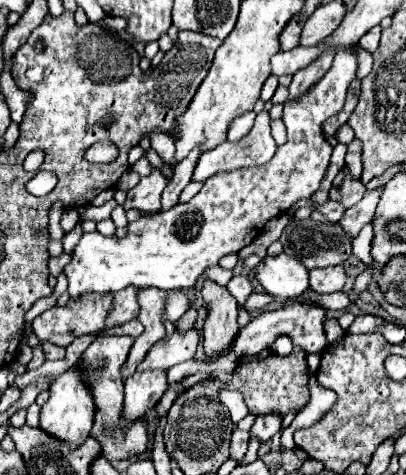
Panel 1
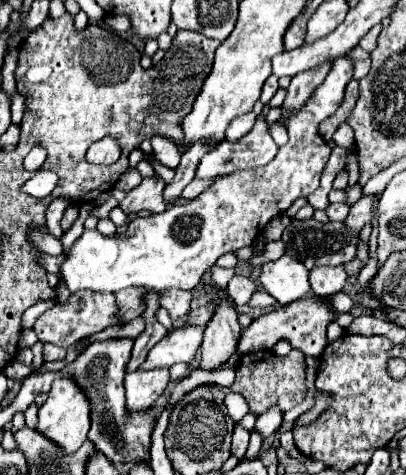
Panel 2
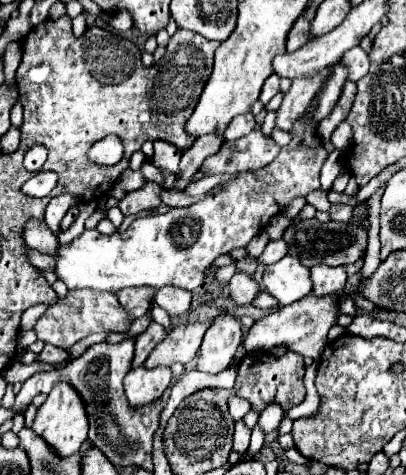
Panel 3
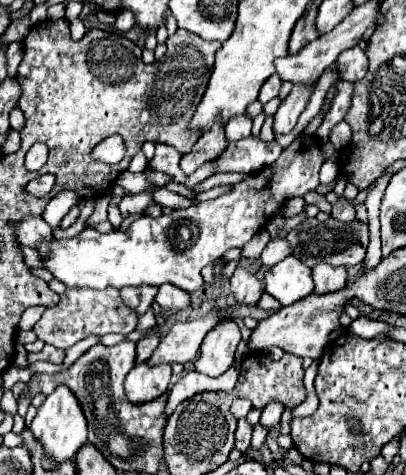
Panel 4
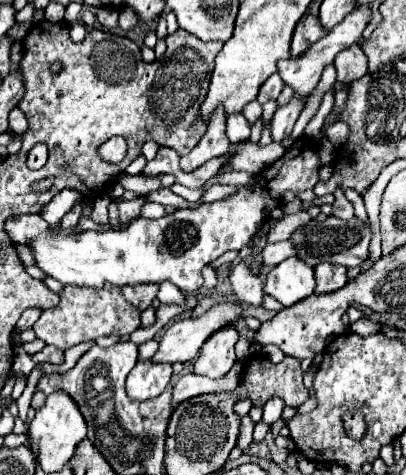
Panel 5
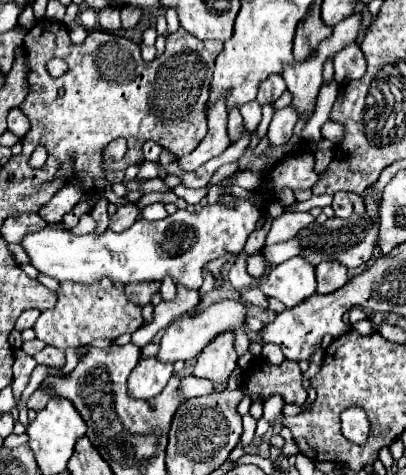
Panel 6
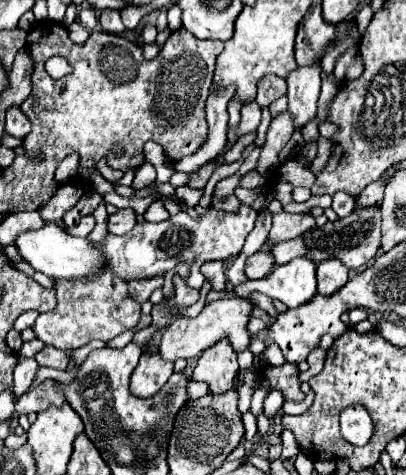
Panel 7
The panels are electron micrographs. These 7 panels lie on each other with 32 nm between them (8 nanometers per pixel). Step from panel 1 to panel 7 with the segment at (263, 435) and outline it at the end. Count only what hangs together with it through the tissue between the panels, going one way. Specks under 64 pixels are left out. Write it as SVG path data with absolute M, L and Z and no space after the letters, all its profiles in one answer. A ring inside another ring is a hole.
M280 390L268 392L268 396L264 400L264 412L266 412L266 416L272 418L274 414L278 414L278 410L282 408L282 404L284 404L284 398L282 398L282 392Z

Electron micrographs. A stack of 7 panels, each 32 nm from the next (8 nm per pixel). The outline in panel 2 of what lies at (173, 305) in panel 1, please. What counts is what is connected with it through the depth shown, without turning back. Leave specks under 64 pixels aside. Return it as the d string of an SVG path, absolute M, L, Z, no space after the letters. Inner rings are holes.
M164 290L160 292L160 306L168 310L170 318L176 320L176 318L182 318L190 312L190 300L192 300L192 292L184 292L184 290Z

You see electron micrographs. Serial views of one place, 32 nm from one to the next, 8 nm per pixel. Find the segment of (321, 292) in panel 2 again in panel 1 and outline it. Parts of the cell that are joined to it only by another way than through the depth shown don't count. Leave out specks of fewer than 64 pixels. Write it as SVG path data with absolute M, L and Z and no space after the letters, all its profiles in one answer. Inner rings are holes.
M342 266L314 268L310 270L310 288L318 294L332 294L342 290L346 282L346 272Z

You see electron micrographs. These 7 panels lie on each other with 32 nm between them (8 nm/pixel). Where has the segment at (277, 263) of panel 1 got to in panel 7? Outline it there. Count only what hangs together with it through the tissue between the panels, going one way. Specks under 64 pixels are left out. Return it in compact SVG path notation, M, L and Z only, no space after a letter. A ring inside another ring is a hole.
M296 258L284 266L276 266L264 280L248 280L234 288L238 297L246 298L250 292L262 292L274 300L284 302L288 308L298 308L316 296L316 264L308 258Z

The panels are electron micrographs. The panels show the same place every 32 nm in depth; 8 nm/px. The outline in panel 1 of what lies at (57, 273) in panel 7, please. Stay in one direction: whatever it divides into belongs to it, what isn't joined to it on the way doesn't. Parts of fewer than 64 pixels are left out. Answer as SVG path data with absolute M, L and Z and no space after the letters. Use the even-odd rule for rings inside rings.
M356 46L344 48L336 54L332 68L326 72L326 76L300 100L284 104L284 124L288 128L288 144L280 146L276 156L260 168L244 168L236 172L220 172L204 182L204 188L188 202L188 204L176 204L166 212L160 214L148 214L144 218L138 218L136 222L128 224L126 238L108 238L104 242L104 236L100 232L84 232L76 248L72 250L70 262L64 266L64 276L68 278L68 292L72 298L80 296L82 292L118 292L126 286L138 286L138 288L160 288L160 290L174 290L174 288L192 288L198 278L204 274L206 268L218 264L218 260L230 252L238 252L240 248L248 246L258 234L264 224L284 214L294 202L302 198L310 198L330 164L332 146L326 142L322 124L332 118L342 106L346 98L346 90L350 82L356 78Z

